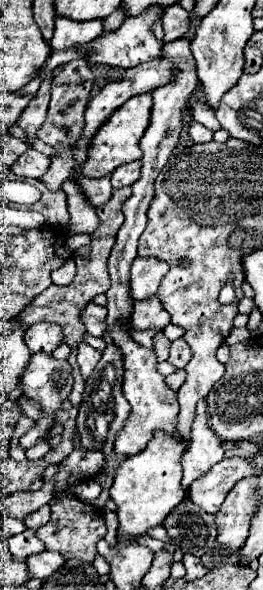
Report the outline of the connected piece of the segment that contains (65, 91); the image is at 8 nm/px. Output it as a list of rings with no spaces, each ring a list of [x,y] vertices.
[[[77,58],[73,62],[61,64],[53,70],[53,86],[51,86],[51,104],[49,104],[49,112],[47,112],[47,120],[43,122],[43,126],[37,130],[37,138],[41,138],[45,144],[53,146],[59,156],[51,158],[51,168],[45,172],[45,176],[41,178],[41,182],[51,190],[57,192],[61,190],[61,184],[71,176],[71,168],[73,168],[73,156],[71,150],[75,146],[75,142],[81,136],[81,128],[83,128],[83,114],[89,102],[89,94],[93,88],[93,72],[89,68],[89,64],[83,58]]]

